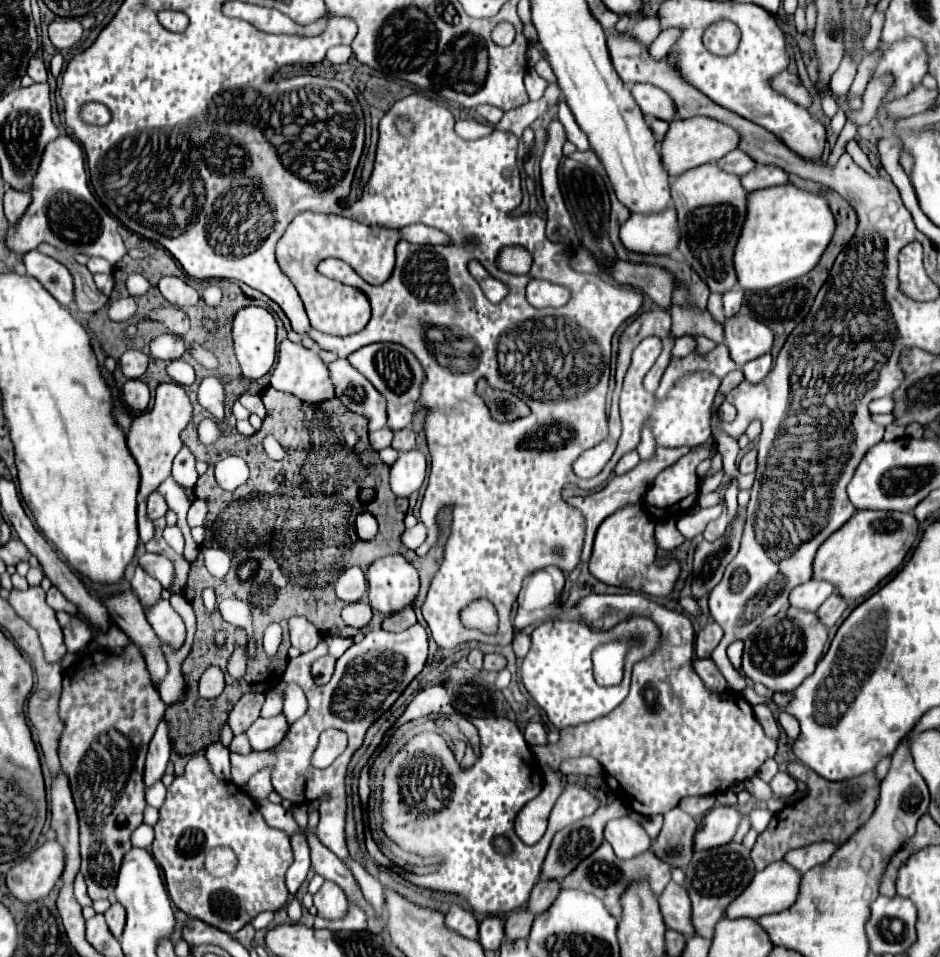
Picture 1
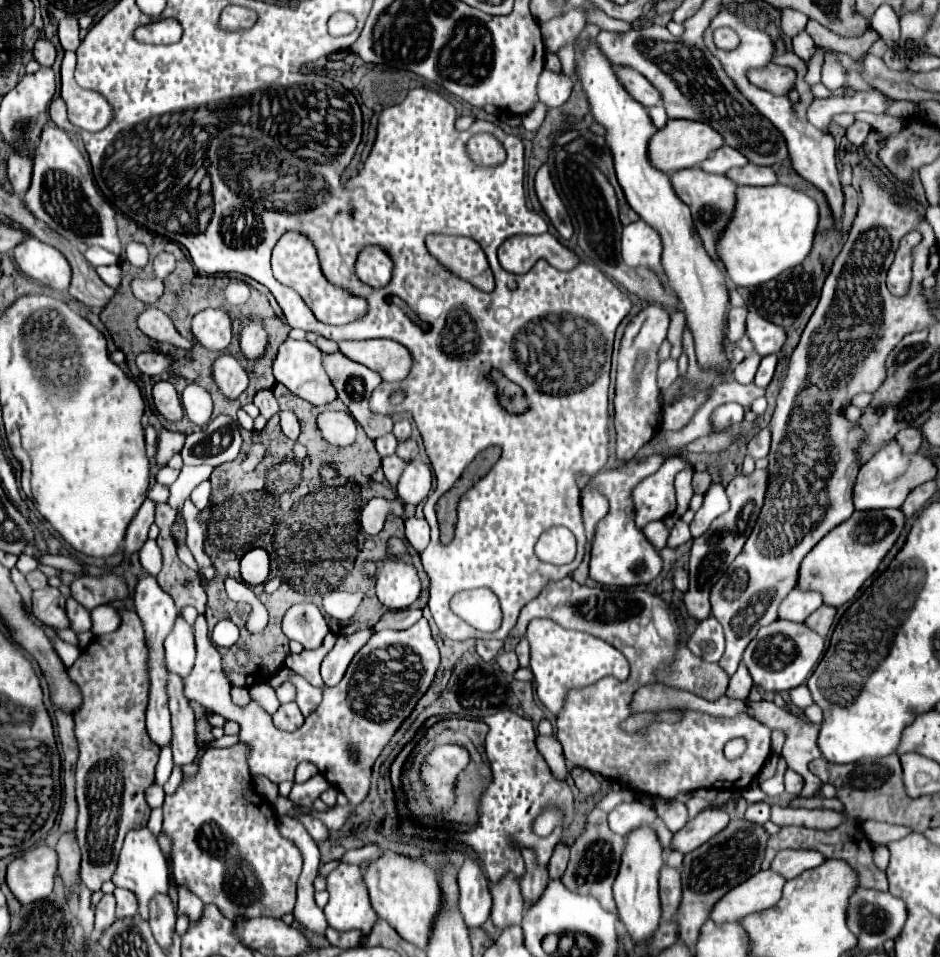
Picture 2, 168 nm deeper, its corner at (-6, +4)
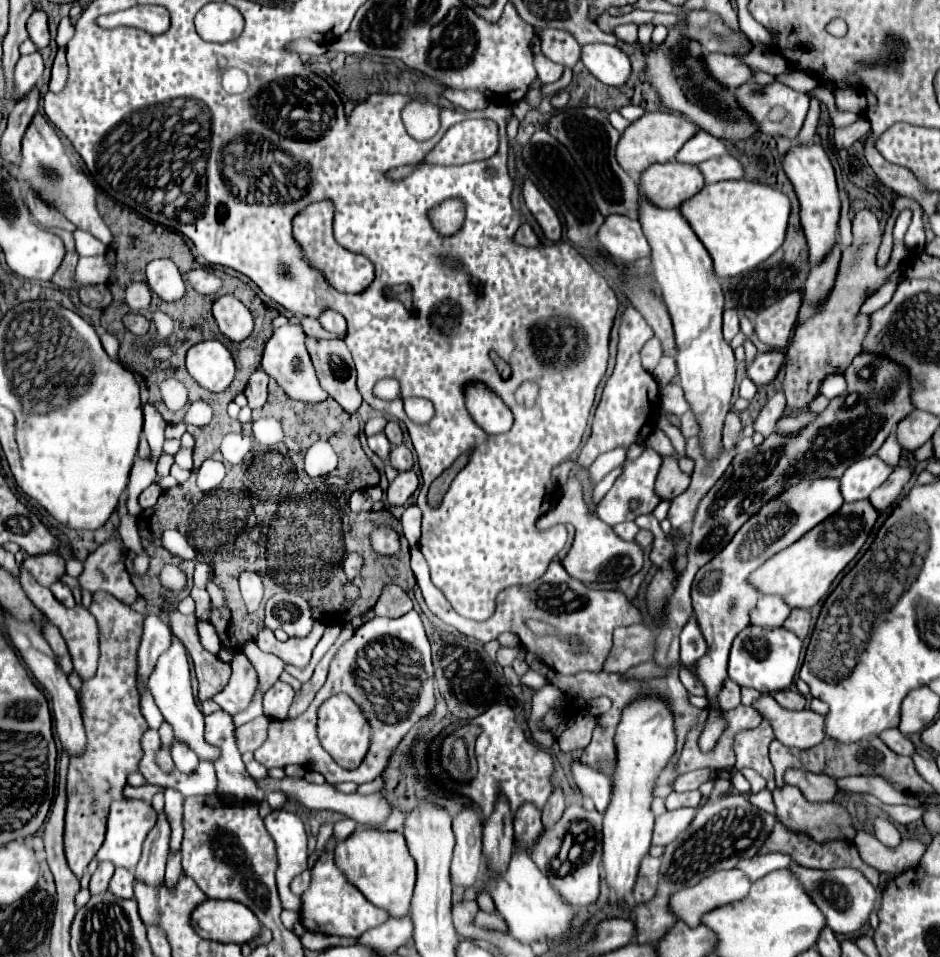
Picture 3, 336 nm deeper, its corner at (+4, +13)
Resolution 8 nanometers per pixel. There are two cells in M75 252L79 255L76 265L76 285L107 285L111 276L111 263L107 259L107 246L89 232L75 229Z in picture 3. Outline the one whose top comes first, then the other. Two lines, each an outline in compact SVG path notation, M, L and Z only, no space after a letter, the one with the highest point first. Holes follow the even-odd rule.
M75 229L73 237L75 241L75 252L79 257L107 255L107 246L102 244L97 238L94 238L89 232Z
M107 255L79 257L74 279L76 285L107 285L110 276L111 263Z

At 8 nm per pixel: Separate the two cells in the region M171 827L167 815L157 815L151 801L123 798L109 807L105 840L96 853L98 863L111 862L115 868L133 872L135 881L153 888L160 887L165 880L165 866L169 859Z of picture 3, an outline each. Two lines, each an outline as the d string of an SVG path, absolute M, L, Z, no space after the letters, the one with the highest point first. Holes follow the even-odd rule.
M131 797L112 802L109 807L105 840L95 856L98 863L111 862L115 868L125 868L128 872L134 873L141 858L145 838L147 838L149 830L155 826L158 818L159 815L152 808L151 801Z
M162 813L145 838L141 858L133 873L135 881L153 888L160 887L165 880L165 866L169 859L171 827L167 815Z

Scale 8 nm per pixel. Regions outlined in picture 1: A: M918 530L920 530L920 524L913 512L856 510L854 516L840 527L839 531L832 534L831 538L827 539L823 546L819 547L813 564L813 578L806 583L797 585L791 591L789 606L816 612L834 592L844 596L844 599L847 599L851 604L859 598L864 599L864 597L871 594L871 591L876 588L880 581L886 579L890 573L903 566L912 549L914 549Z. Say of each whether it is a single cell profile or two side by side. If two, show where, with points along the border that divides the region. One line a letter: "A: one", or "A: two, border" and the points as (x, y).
A: two, border (813, 578), (827, 580), (834, 587), (835, 591)

